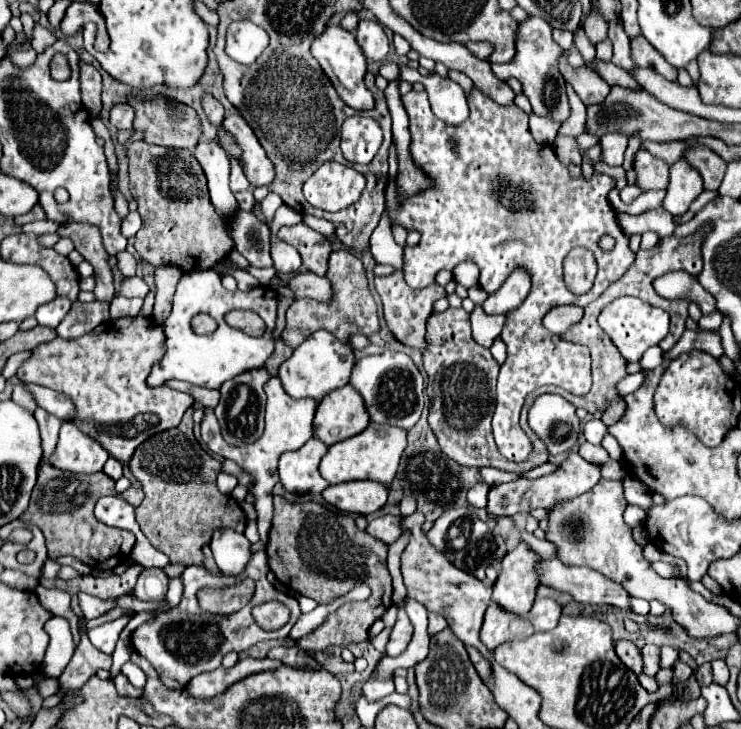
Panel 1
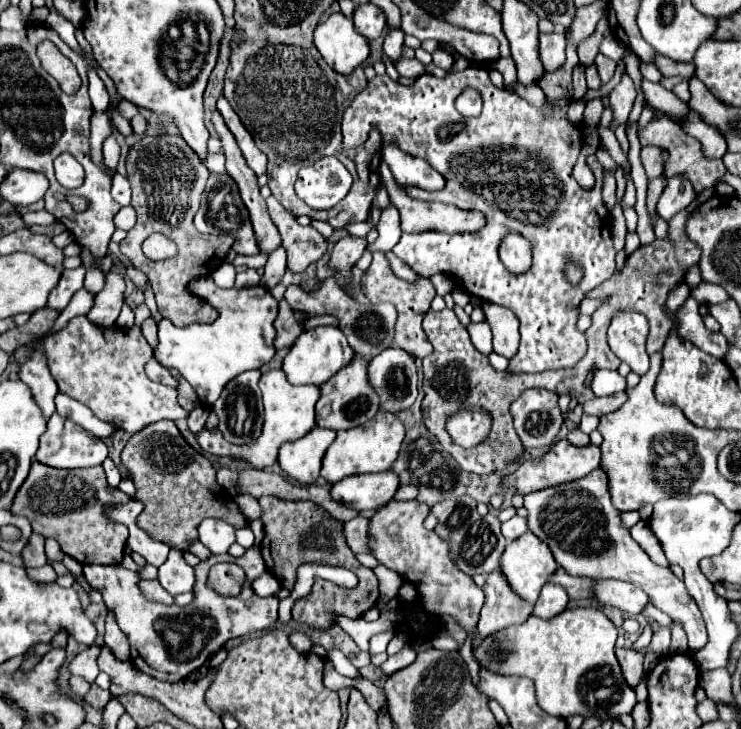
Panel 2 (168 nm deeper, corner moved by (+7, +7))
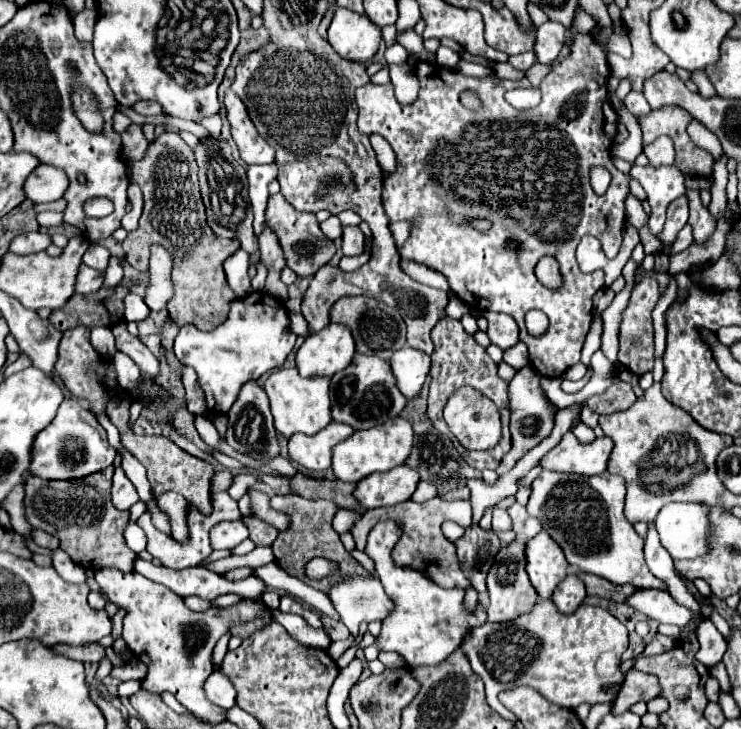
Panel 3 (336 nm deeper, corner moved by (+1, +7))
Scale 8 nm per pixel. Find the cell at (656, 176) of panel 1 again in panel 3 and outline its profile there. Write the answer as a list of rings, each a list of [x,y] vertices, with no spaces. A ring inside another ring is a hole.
[[[658,137],[656,141],[648,143],[644,147],[646,157],[650,159],[650,165],[674,165],[674,147],[670,145],[670,137]]]

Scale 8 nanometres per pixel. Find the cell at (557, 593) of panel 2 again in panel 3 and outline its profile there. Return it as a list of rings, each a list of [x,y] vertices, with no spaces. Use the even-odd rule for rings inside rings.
[[[568,575],[560,585],[556,587],[552,601],[562,613],[574,613],[586,597],[586,587],[584,581],[578,575]]]

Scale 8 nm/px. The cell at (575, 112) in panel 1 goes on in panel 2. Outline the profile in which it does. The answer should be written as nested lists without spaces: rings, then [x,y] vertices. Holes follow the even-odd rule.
[[[600,124],[598,125],[597,129],[600,136],[601,144],[608,149],[608,152],[610,153],[610,156],[614,159],[614,161],[618,165],[622,166],[626,177],[631,171],[631,165],[626,155],[621,150],[620,144],[613,130],[610,128],[604,128]]]

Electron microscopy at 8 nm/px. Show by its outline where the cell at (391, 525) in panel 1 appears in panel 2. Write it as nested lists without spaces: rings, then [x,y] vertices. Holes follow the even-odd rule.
[[[358,515],[344,525],[346,541],[348,541],[348,545],[354,553],[370,553],[368,525],[370,525],[370,519],[364,517],[364,515]]]

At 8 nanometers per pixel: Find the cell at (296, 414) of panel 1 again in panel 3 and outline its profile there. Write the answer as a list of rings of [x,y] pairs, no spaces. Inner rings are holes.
[[[276,369],[266,379],[264,391],[270,399],[270,409],[274,415],[276,431],[284,437],[292,437],[294,433],[314,435],[324,429],[330,421],[330,395],[328,395],[330,377],[300,377],[298,369]]]

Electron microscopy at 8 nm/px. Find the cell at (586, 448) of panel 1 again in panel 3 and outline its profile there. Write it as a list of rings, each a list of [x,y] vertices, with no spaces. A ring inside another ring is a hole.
[[[580,423],[578,427],[574,427],[574,429],[572,429],[572,433],[578,437],[578,441],[580,441],[580,443],[590,443],[590,441],[594,441],[594,439],[596,439],[594,431],[592,431],[588,425],[584,425],[584,423]]]

